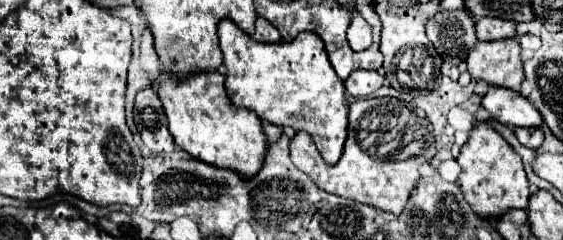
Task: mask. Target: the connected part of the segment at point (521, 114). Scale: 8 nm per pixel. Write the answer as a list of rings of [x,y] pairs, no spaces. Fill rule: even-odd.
[[[491,87],[489,93],[483,97],[481,105],[489,111],[489,115],[509,127],[537,127],[545,129],[543,117],[539,111],[519,93],[503,89],[503,87]]]

